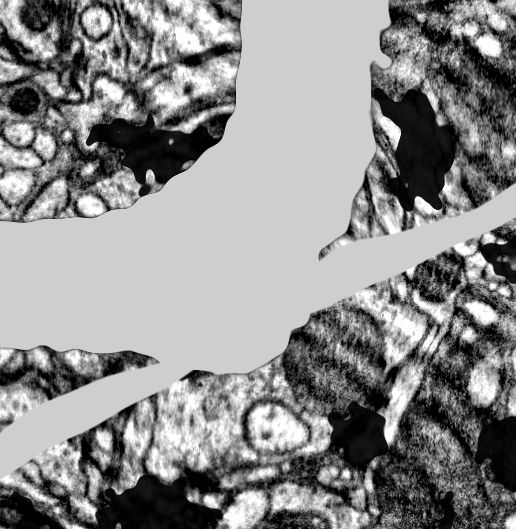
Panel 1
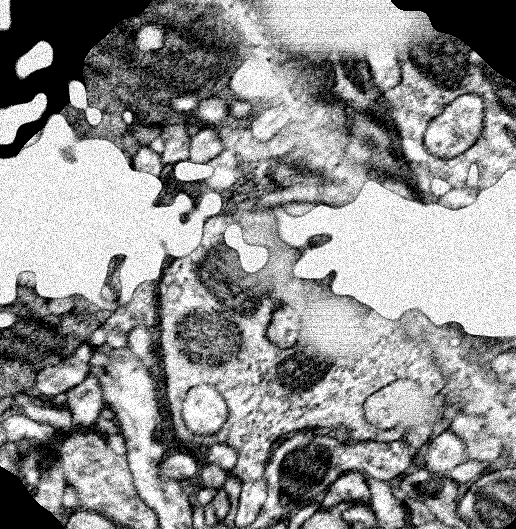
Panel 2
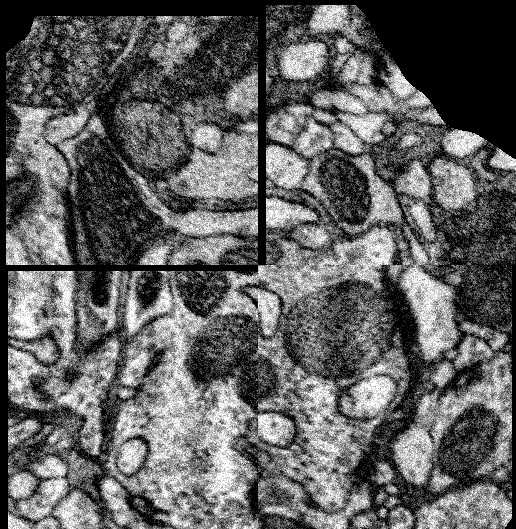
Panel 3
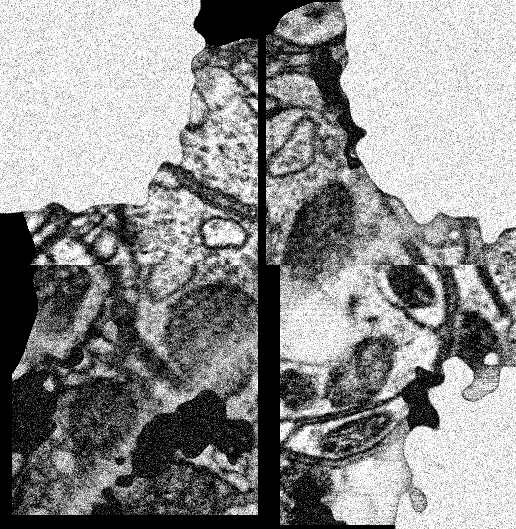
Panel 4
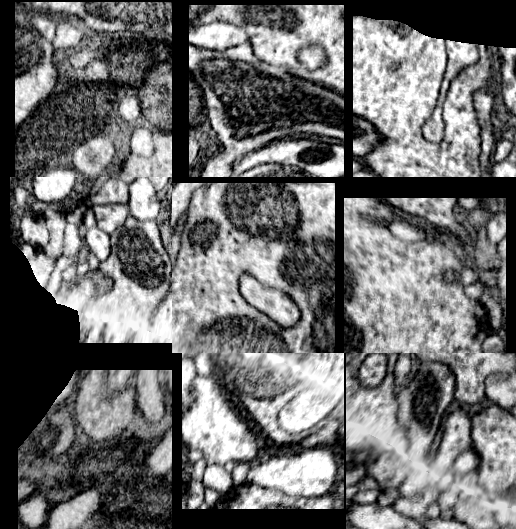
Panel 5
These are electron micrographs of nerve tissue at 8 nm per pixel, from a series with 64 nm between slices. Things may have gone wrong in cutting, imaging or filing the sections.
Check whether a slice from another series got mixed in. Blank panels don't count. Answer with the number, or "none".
none

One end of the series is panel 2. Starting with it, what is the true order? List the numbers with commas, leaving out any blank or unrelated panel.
2, 5, 3, 1, 4

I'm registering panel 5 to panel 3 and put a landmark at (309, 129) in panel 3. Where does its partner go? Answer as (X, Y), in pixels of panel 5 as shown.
(105, 209)

